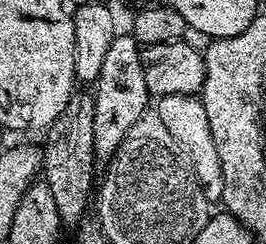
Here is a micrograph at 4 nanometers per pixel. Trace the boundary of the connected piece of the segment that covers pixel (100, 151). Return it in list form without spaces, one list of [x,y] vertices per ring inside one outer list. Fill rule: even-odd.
[[[118,34],[106,52],[102,72],[94,83],[94,152],[97,159],[109,160],[118,152],[119,145],[138,126],[150,106],[146,88],[146,72],[142,72],[139,42],[130,34]],[[148,106],[148,109],[146,109]],[[146,109],[146,110],[144,110]]]

